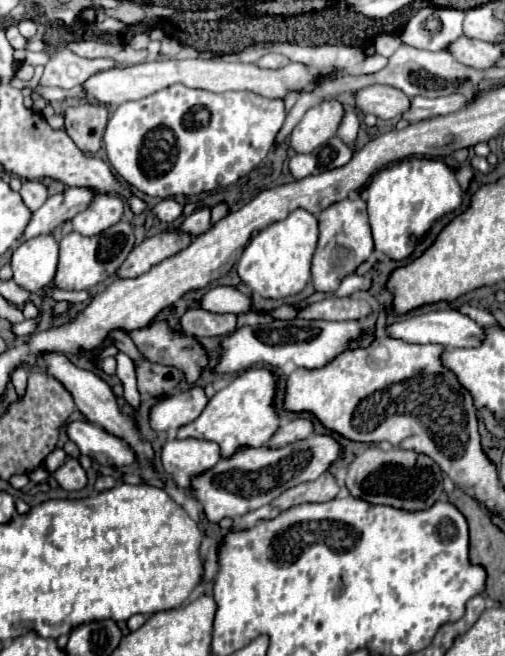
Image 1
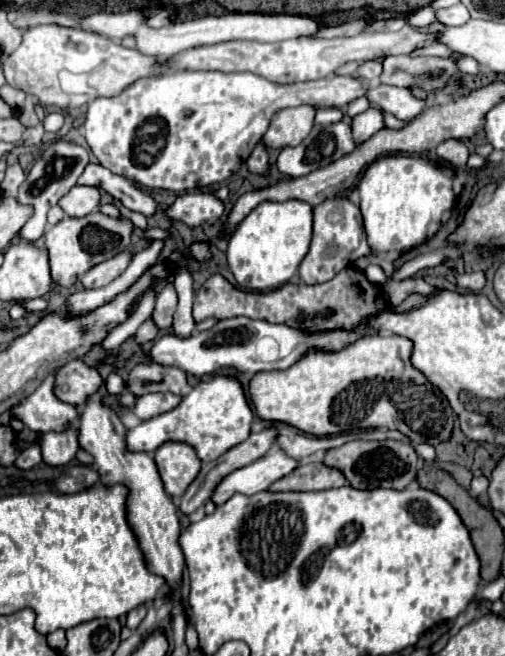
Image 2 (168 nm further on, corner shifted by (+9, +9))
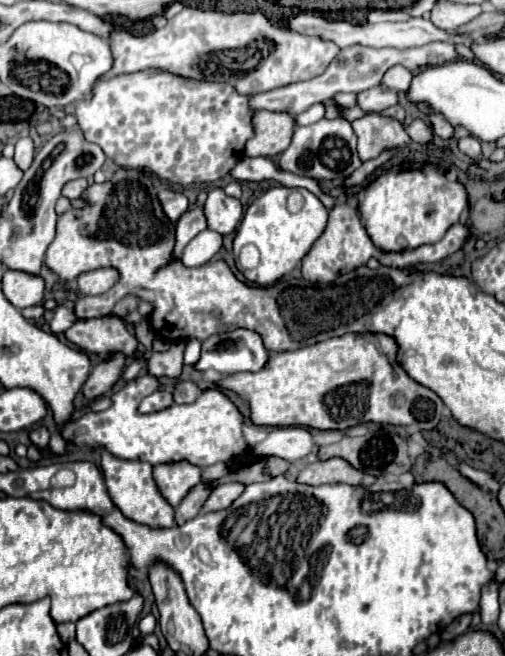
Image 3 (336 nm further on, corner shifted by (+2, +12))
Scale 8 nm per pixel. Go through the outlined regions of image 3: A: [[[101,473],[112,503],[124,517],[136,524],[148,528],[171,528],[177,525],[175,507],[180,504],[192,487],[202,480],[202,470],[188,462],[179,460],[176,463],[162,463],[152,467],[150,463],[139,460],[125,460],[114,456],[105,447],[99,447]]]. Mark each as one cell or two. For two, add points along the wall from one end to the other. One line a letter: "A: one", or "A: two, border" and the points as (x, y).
A: two, border (153, 467), (152, 475), (156, 487), (174, 507)

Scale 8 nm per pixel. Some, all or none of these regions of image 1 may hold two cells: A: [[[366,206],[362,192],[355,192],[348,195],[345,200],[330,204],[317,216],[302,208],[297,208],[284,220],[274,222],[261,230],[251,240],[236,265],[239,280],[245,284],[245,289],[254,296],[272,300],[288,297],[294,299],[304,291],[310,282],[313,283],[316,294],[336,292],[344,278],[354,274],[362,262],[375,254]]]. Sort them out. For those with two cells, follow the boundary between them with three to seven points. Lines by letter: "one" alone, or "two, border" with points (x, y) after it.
A: two, border (317, 216), (318, 238), (310, 262), (311, 281)

